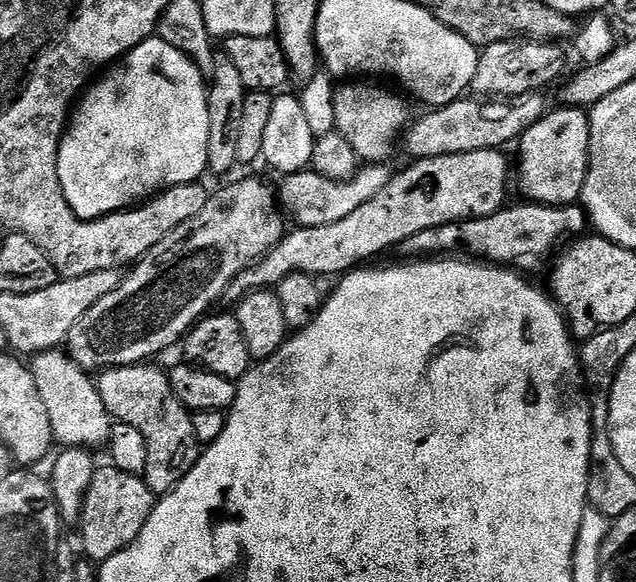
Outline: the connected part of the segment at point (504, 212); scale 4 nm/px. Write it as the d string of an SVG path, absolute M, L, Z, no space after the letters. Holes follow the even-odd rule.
M517 203L503 206L499 212L493 212L484 218L472 218L462 220L459 224L420 230L420 234L412 234L410 238L403 241L400 245L401 251L406 251L407 257L410 258L438 258L443 254L457 253L454 252L457 248L463 248L466 251L463 253L467 257L499 266L517 265L519 269L527 270L526 268L538 267L546 259L549 261L559 245L571 238L581 237L587 231L586 211L577 203ZM561 240L566 241L561 242ZM517 260L519 265L516 263Z

